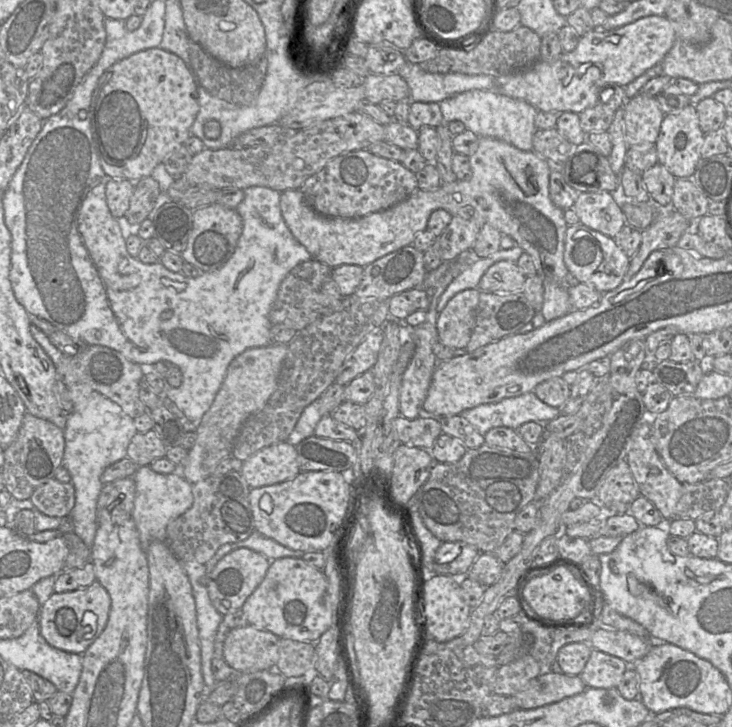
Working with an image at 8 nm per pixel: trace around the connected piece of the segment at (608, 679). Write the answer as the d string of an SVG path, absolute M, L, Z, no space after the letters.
M592 649L589 660L579 676L587 687L616 688L627 668L628 663L624 660Z

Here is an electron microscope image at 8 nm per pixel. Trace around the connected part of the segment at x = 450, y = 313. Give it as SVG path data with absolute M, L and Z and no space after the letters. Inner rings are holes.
M466 289L453 296L438 314L438 341L453 349L466 348L475 322L480 290Z

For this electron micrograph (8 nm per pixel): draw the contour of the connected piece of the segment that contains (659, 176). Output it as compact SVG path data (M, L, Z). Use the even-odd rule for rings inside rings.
M657 163L642 174L651 202L657 208L670 208L676 178L663 165Z

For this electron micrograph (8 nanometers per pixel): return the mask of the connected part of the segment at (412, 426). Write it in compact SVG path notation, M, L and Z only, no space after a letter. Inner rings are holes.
M398 416L393 421L397 437L402 444L431 450L436 439L443 433L435 418L407 419Z

